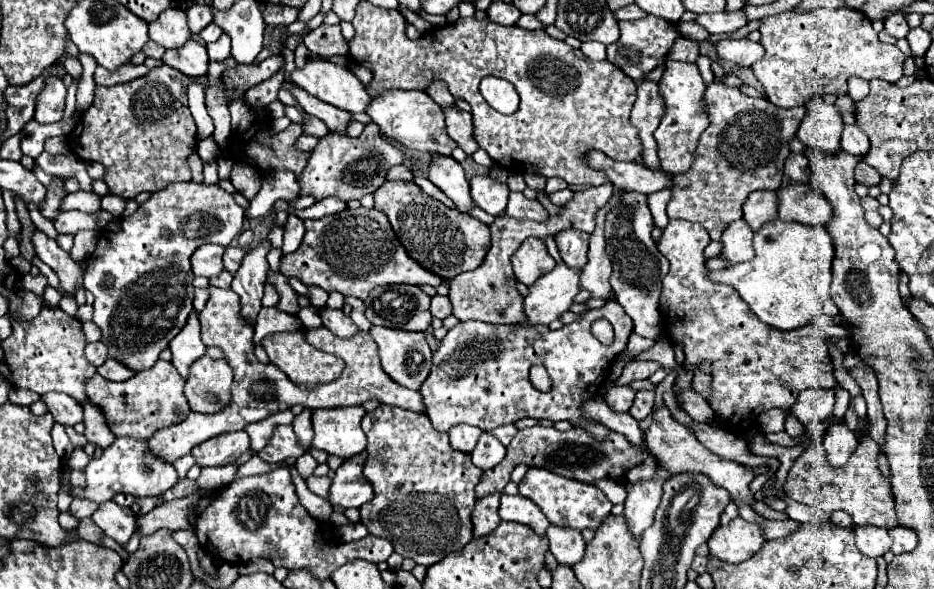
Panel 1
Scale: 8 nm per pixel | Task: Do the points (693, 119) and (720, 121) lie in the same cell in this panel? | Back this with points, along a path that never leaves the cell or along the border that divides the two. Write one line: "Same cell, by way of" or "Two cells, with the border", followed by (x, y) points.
Two cells, with the border (674, 175), (686, 172), (691, 167), (692, 155), (695, 153), (699, 138), (709, 127), (709, 117), (702, 105), (706, 87)

